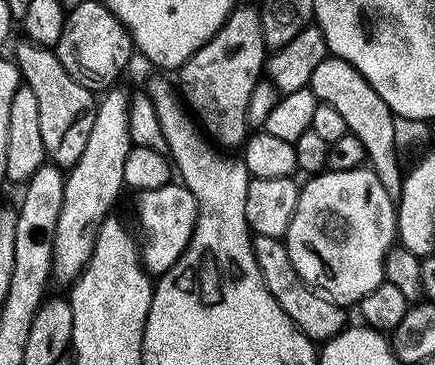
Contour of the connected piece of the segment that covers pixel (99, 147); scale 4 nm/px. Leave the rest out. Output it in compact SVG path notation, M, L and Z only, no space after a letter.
M109 90L99 100L90 141L86 141L82 157L78 157L64 181L62 213L58 213L58 225L52 238L52 279L65 285L76 280L90 261L96 244L96 232L111 212L108 210L115 205L120 191L125 190L126 157L133 149L128 132L129 96L116 90Z

